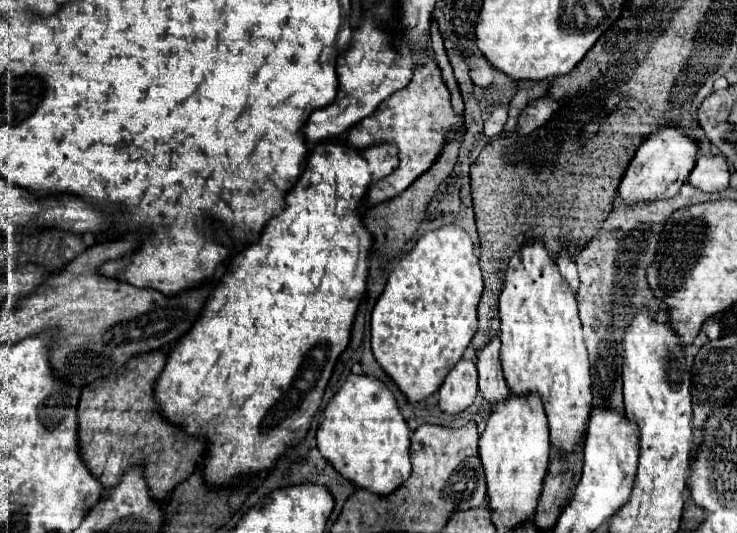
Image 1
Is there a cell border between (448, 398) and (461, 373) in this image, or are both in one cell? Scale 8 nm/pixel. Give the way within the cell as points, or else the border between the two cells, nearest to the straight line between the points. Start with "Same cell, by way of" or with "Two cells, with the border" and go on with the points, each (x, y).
Same cell, by way of (452, 399)

